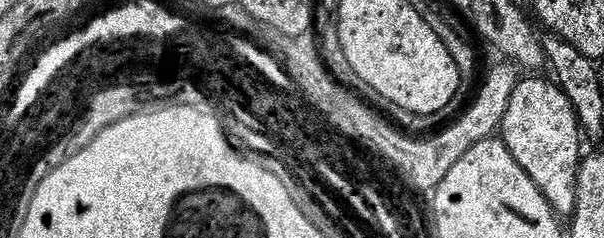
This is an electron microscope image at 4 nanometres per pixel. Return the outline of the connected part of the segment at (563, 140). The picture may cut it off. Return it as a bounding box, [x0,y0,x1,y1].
[501,78,581,214]

